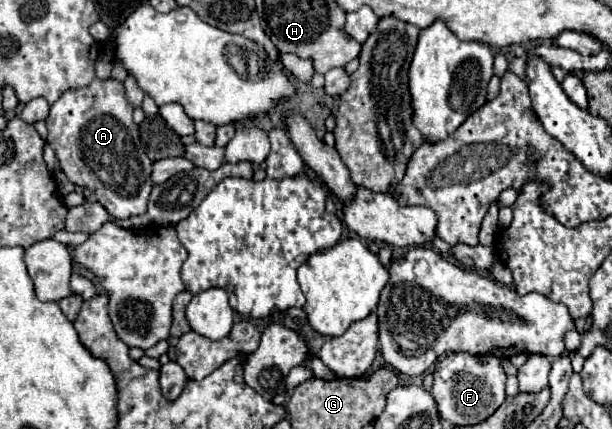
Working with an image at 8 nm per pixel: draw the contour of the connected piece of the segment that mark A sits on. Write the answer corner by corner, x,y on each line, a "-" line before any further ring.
93,78
93,84
85,88
77,88
73,92
65,92
53,106
47,116
47,144
55,150
61,170
67,178
81,186
89,188
95,194
95,200
113,216
113,218
129,218
145,212
145,204
151,192
151,160
147,158
139,130
133,122
133,108
125,100
123,84
117,80
99,80

